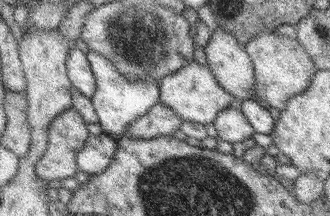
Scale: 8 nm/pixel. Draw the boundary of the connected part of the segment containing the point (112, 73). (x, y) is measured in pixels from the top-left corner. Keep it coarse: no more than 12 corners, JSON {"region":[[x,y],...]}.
{"region":[[89,51],[90,100],[106,135],[121,137],[159,103],[159,82],[127,79]]}

